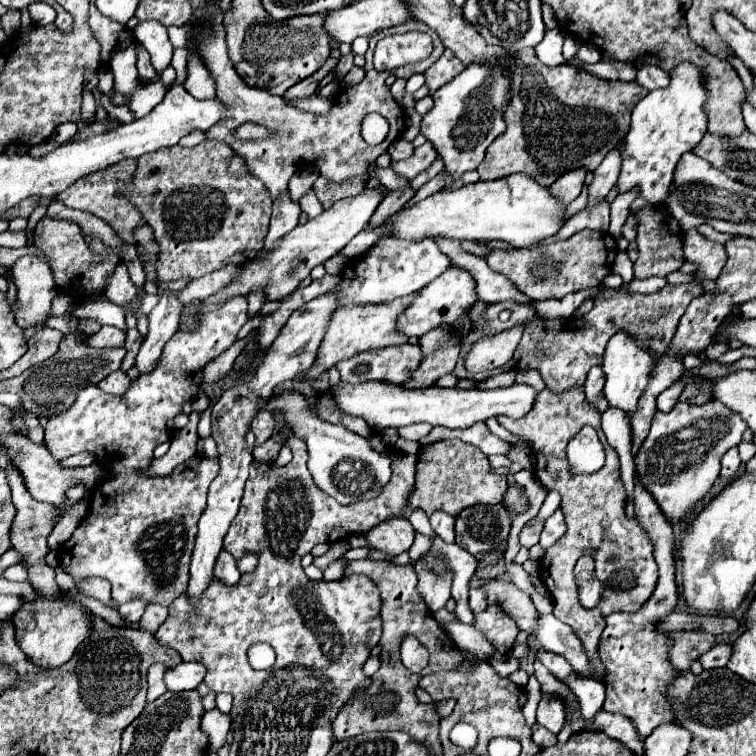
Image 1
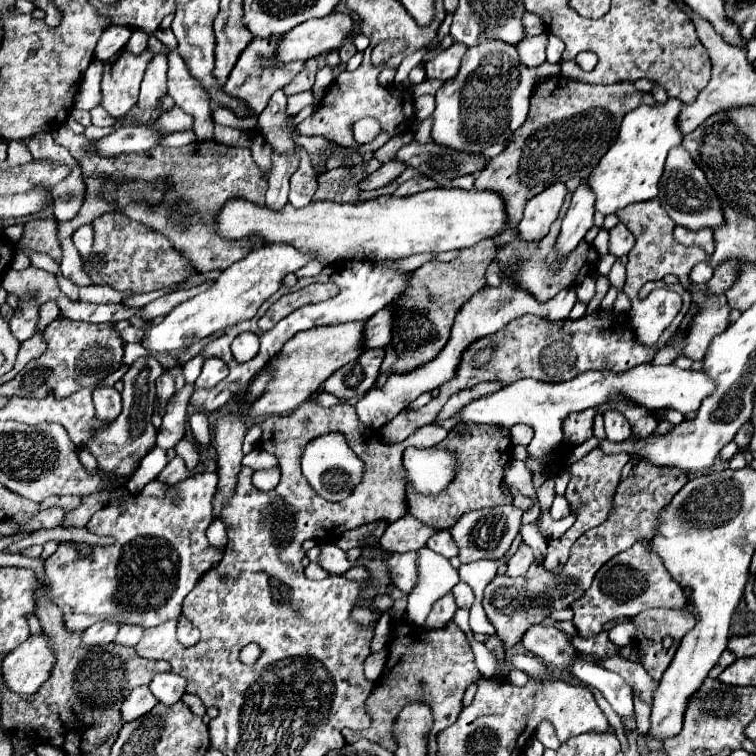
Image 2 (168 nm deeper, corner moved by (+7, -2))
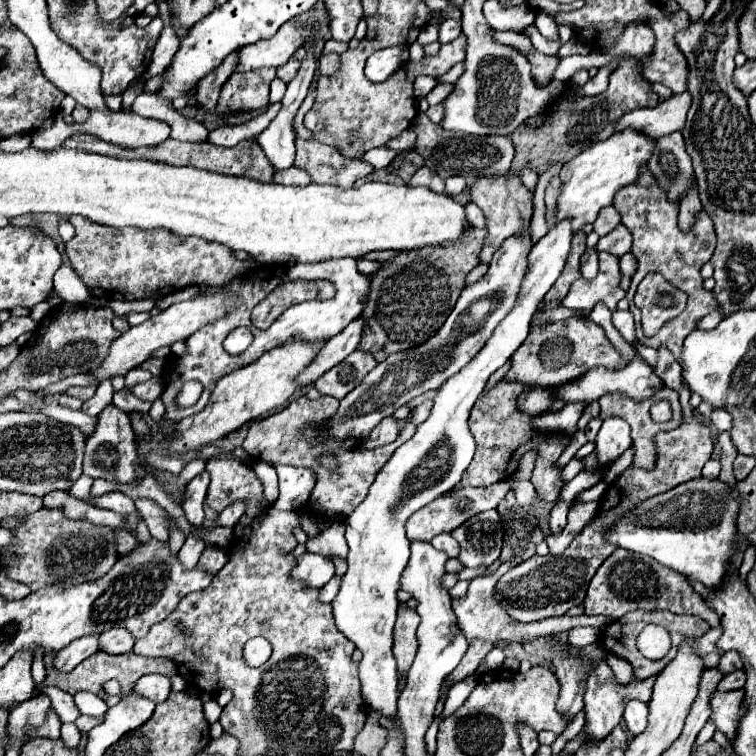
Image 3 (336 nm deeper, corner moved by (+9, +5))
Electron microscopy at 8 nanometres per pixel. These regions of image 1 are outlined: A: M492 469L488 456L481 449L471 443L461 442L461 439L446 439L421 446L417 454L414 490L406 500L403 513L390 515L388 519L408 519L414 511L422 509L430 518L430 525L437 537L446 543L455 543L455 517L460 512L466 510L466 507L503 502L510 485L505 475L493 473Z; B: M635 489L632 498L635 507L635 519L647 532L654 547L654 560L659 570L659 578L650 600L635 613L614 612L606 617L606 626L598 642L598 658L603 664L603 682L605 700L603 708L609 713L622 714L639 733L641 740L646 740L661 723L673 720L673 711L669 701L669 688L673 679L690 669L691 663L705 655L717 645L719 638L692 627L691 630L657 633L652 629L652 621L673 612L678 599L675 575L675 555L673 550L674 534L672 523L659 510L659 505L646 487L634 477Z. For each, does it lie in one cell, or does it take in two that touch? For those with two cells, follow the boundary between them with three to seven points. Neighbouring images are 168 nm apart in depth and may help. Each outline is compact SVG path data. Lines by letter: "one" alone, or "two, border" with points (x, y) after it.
A: two, border (430, 517), (436, 510), (443, 510), (454, 518)
B: two, border (667, 634), (672, 641), (668, 649), (668, 660), (678, 674)

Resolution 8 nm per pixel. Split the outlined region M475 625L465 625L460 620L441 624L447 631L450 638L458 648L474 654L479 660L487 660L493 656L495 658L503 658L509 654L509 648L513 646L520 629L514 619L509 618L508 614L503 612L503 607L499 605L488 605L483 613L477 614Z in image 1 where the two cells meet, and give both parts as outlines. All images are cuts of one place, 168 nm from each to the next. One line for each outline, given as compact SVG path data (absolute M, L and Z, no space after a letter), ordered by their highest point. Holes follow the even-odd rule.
M488 605L483 613L477 614L475 628L483 631L487 642L495 646L495 658L503 658L509 654L509 648L513 646L520 629L514 619L509 618L499 605Z
M460 620L441 624L447 631L450 638L458 648L474 654L479 660L487 660L491 656L495 656L495 646L487 642L487 637L483 631L479 631L473 625L465 625Z

